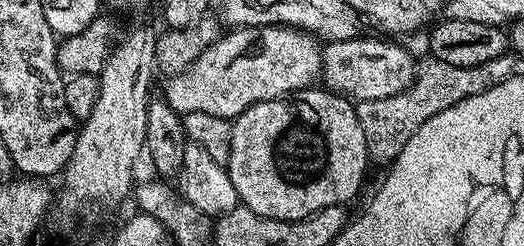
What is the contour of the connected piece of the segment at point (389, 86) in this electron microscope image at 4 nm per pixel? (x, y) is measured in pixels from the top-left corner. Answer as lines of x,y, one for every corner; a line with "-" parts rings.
359,34
351,40
331,40
323,47
320,80
329,91
353,98
355,101
375,100
400,94
413,84
416,71
415,57
410,57
408,49
393,44
390,41
393,39
374,36

